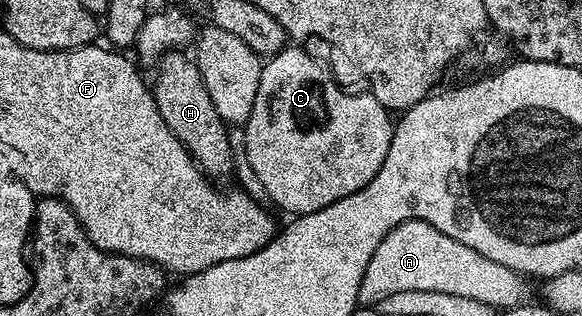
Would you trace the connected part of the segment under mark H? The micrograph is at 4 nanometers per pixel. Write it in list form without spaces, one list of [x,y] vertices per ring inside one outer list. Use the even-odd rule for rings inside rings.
[[[173,51],[164,54],[155,69],[154,96],[162,119],[166,119],[166,127],[170,127],[174,135],[178,135],[188,154],[209,178],[217,179],[216,177],[224,177],[227,173],[229,176],[233,172],[229,126],[222,115],[218,115],[214,99],[210,99],[210,91],[206,91],[206,83],[195,60],[189,54],[187,57],[184,51]]]

